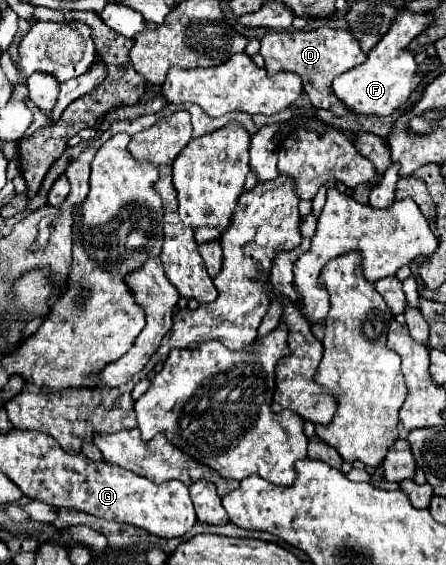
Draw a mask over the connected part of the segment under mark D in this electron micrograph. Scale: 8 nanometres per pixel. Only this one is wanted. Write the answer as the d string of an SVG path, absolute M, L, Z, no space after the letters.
M318 27L312 31L268 31L262 37L260 55L266 61L266 71L270 75L280 71L294 71L302 77L302 85L310 97L314 109L328 109L338 115L346 115L348 109L332 93L332 81L340 73L354 67L354 63L364 63L366 55L360 51L358 41L348 33L332 27Z

